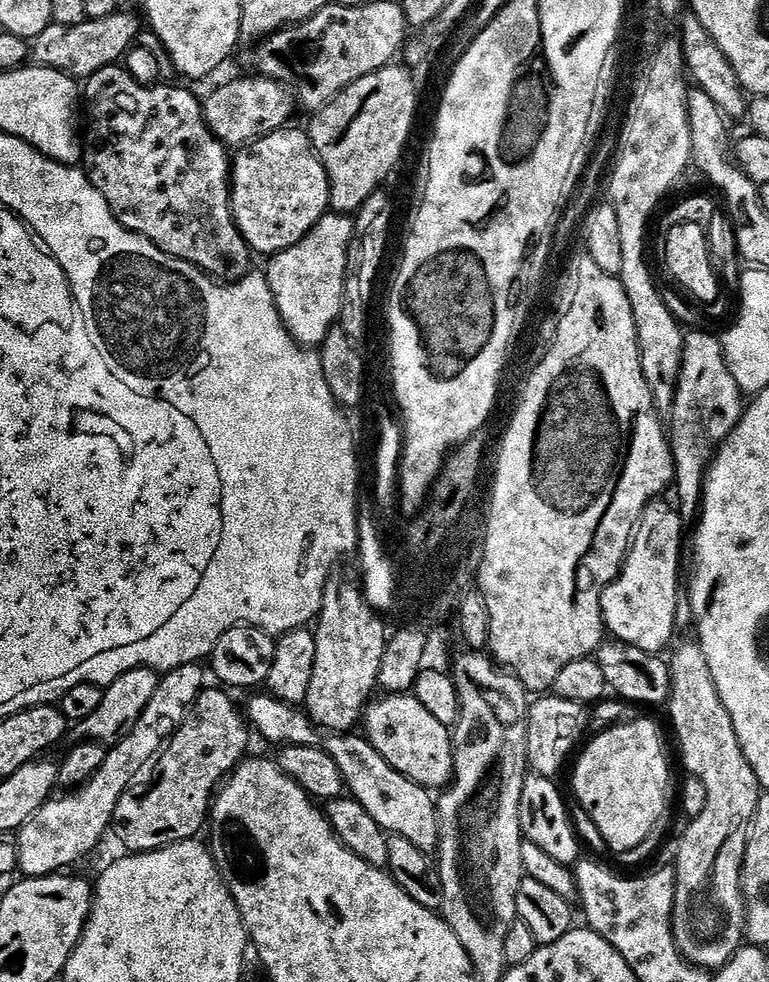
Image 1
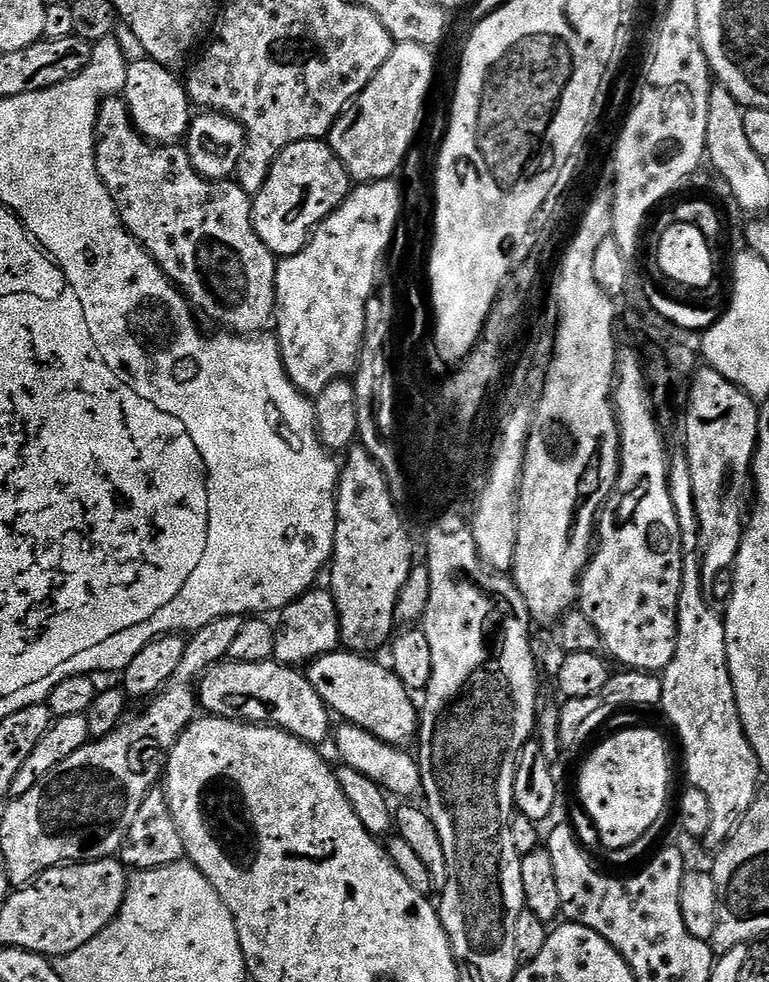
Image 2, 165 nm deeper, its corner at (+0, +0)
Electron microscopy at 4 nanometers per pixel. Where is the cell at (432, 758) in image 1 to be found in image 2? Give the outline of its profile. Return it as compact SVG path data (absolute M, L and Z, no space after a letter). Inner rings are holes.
M337 650L320 656L307 665L308 681L318 690L324 705L341 721L357 724L362 730L374 734L382 742L408 746L420 728L413 693L399 680L391 667L375 664L367 655Z

